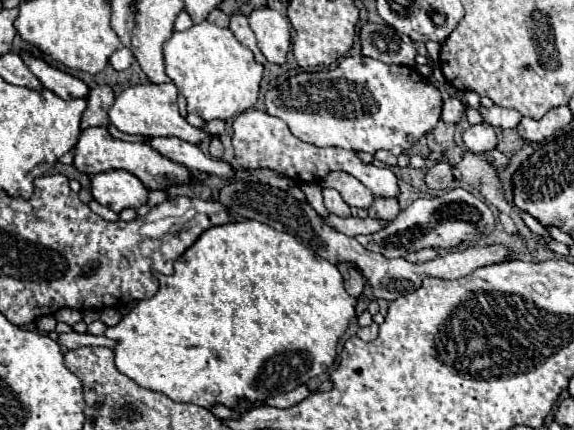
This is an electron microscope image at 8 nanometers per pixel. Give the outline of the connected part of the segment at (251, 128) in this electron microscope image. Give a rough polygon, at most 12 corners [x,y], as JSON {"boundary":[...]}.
{"boundary":[[263,111],[233,121],[235,161],[293,181],[331,171],[375,197],[399,197],[389,167],[343,147],[315,147]]}

